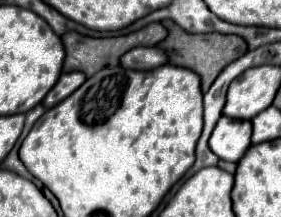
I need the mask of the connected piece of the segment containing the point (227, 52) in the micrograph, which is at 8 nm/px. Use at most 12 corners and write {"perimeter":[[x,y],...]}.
{"perimeter":[[165,26],[169,62],[201,76],[207,92],[219,72],[247,52],[239,36],[185,34]]}

